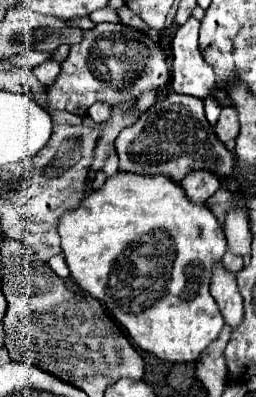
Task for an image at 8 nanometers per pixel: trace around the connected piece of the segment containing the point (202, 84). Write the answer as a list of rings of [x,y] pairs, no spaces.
[[[189,18],[173,36],[171,52],[173,52],[173,80],[171,86],[177,94],[189,94],[197,98],[207,98],[219,84],[215,82],[213,66],[205,64],[201,56],[199,44],[199,28],[201,22],[197,18]]]

